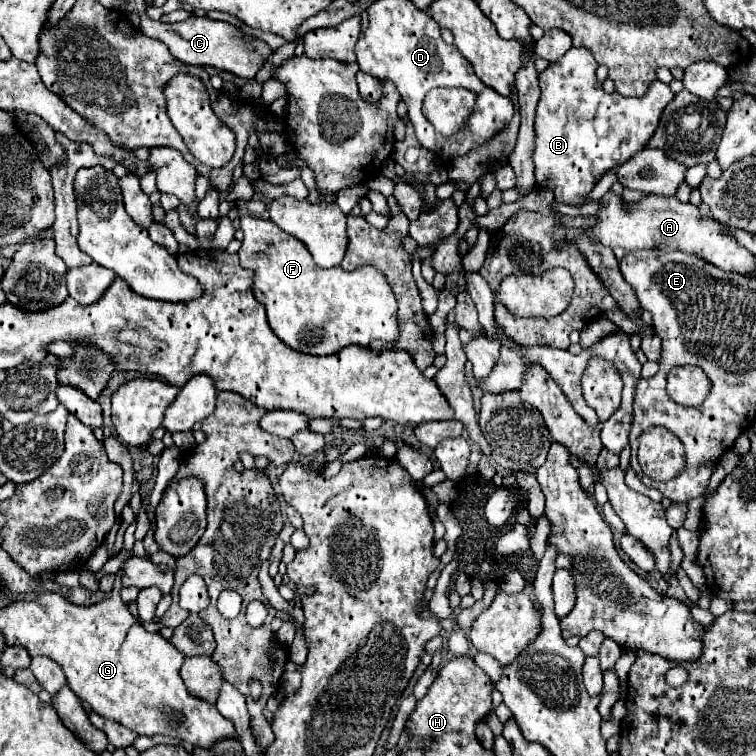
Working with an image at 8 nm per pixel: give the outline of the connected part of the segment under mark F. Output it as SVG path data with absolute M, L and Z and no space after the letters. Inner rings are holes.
M245 214L239 218L241 230L245 232L245 240L239 250L239 260L243 268L251 268L255 272L253 278L253 296L257 302L261 302L267 310L267 322L275 336L285 342L289 348L313 354L313 356L329 356L339 352L341 348L349 344L369 346L371 340L383 340L383 342L395 342L399 336L397 326L397 300L393 296L393 290L387 282L387 278L375 270L373 266L359 266L351 272L345 272L341 266L335 268L319 268L315 266L311 254L307 254L307 248L297 238L291 238L287 232L279 230L271 220L267 218L255 218L251 214ZM311 334L311 340L305 340L305 336Z

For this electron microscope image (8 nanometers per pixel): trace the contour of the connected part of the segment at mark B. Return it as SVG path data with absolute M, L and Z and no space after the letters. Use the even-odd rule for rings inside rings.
M571 48L565 56L551 62L551 66L541 72L541 106L535 118L535 178L539 188L547 188L555 194L557 202L565 202L571 206L583 204L583 196L593 190L593 186L599 182L599 178L617 168L619 164L627 162L637 154L637 150L643 150L645 144L651 140L661 112L665 106L675 98L669 84L663 84L659 80L651 82L645 96L641 98L627 98L617 92L607 94L601 88L601 82L595 78L597 62L591 52L585 48Z

